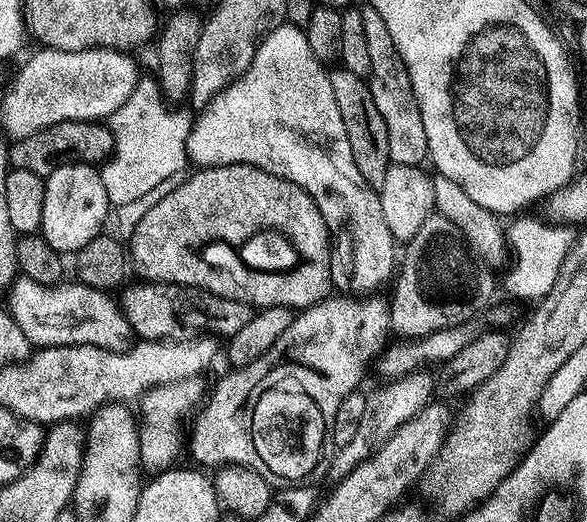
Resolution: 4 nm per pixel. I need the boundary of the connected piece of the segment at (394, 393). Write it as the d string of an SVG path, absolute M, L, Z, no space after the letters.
M428 372L408 374L405 378L389 381L381 391L367 395L366 412L362 415L362 425L358 428L354 440L339 448L329 461L329 473L341 478L348 475L354 467L376 451L384 441L402 424L406 424L422 407L428 405L432 395L432 378Z

